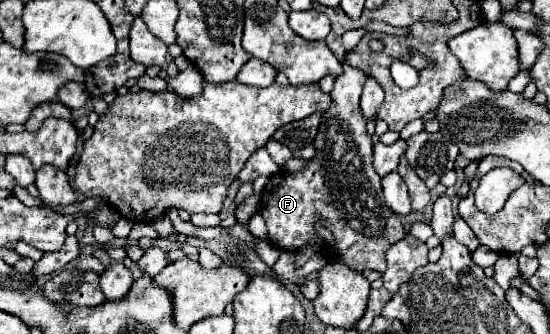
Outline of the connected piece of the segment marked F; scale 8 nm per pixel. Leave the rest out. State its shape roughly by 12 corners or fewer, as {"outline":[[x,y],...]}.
{"outline":[[348,63],[304,171],[270,177],[268,241],[318,237],[356,271],[384,273],[406,231],[384,203]]}

